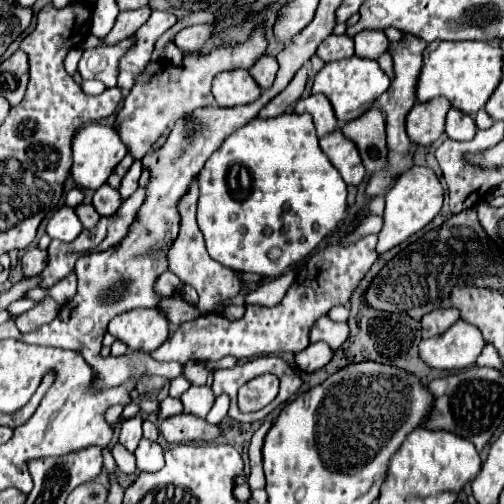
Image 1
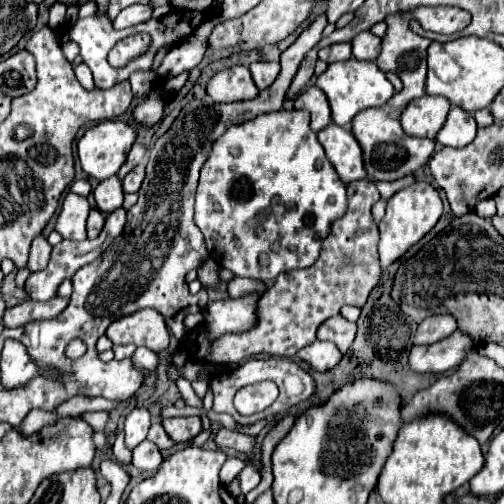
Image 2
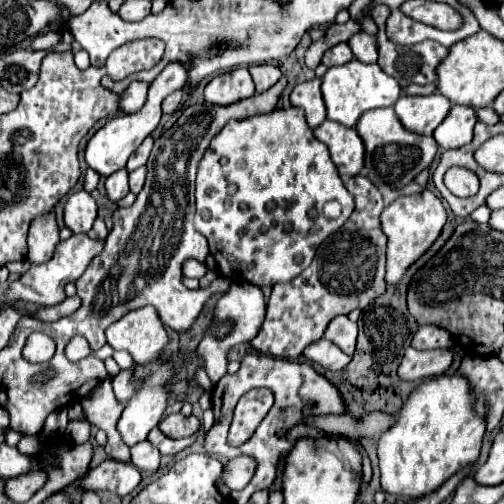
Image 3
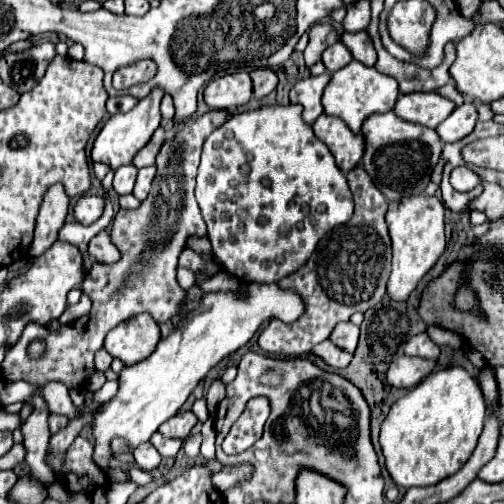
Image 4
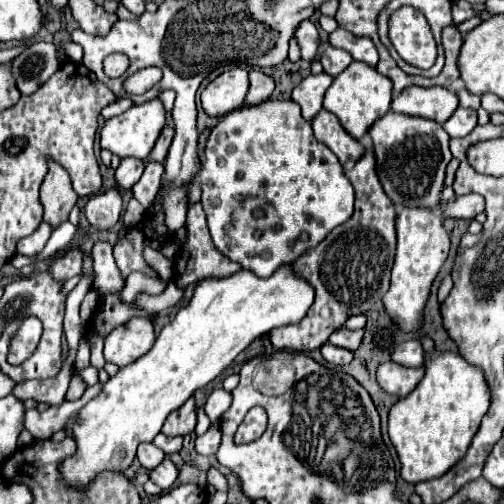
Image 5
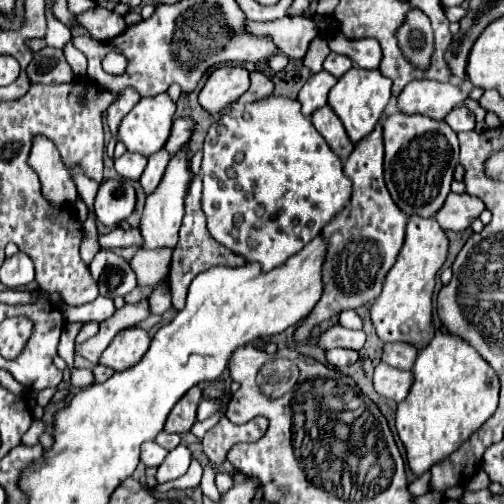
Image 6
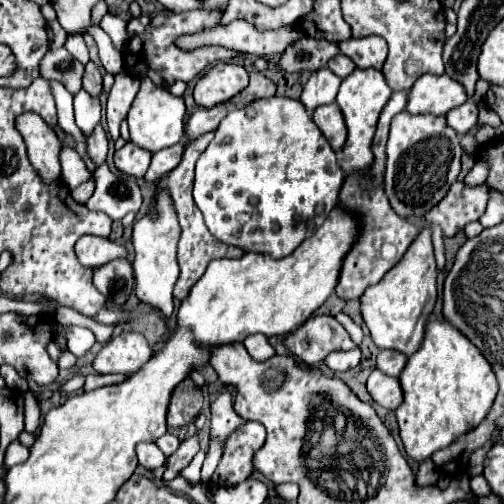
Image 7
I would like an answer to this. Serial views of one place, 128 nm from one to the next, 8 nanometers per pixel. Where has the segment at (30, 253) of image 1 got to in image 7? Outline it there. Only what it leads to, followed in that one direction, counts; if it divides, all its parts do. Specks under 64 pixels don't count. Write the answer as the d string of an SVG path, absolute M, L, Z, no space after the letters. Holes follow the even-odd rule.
M36 112L20 114L16 118L16 128L26 142L28 158L40 176L48 182L60 180L60 142L56 132L52 132L52 128Z

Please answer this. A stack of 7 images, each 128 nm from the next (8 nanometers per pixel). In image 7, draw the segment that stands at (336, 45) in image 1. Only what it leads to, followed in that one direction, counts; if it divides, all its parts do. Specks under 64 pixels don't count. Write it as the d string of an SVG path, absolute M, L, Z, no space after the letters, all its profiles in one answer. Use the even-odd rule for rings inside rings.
M338 54L338 56L334 56L330 62L328 62L328 68L336 74L336 76L340 76L340 78L346 78L348 74L352 74L354 72L354 68L356 68L356 64L348 58L348 56L344 56L344 54Z

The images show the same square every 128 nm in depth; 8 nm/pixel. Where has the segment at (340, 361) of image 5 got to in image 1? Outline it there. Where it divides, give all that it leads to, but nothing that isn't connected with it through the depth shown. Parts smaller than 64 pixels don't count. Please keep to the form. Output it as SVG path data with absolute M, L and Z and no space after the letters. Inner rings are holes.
M316 342L302 352L296 352L296 364L304 372L316 372L324 368L332 360L332 356L334 356L334 350L326 342Z

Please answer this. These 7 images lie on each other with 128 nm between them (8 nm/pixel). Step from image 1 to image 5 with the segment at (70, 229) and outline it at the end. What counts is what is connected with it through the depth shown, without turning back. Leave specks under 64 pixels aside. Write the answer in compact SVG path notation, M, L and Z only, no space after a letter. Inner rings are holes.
M110 188L92 196L84 208L84 214L94 228L110 230L122 216L120 188Z

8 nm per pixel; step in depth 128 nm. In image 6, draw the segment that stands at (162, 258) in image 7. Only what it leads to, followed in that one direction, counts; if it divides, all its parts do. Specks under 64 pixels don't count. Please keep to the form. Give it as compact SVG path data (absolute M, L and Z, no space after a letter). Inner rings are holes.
M184 146L178 154L172 156L162 182L146 198L146 208L144 208L144 214L142 214L142 220L140 220L140 234L142 234L142 240L144 240L142 242L144 250L174 248L178 244L178 230L180 230L182 216L184 216L184 190L188 190L188 176L192 176L188 172L190 156L186 154L186 148L188 146ZM144 286L144 288L134 288L128 296L124 296L124 302L126 304L138 304L138 302L142 302L142 300L146 300L146 298L150 298L150 294L152 294L152 290L154 290L154 286ZM98 296L94 302L84 304L84 306L62 306L62 314L68 322L104 322L116 312L114 300L112 298L102 298Z

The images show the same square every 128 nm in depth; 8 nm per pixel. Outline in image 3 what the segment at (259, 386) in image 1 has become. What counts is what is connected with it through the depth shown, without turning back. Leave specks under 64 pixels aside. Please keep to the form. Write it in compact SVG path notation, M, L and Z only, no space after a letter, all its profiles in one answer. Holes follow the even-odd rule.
M256 388L252 392L246 392L234 410L234 420L228 432L228 446L242 446L244 442L248 442L272 404L274 396L272 392L268 392L268 388Z

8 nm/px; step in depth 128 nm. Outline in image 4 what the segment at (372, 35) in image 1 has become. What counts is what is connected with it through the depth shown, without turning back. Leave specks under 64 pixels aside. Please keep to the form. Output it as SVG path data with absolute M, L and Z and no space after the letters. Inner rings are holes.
M344 32L342 34L342 44L352 52L354 60L366 64L366 66L374 66L376 64L376 50L372 46L372 40L366 32Z

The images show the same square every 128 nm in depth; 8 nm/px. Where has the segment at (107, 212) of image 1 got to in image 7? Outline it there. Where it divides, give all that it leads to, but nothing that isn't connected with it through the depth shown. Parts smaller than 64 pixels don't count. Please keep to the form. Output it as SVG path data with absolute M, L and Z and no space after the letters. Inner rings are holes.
M128 142L124 148L116 150L114 164L120 172L142 178L150 166L150 158L152 158L152 152L146 152L144 148Z

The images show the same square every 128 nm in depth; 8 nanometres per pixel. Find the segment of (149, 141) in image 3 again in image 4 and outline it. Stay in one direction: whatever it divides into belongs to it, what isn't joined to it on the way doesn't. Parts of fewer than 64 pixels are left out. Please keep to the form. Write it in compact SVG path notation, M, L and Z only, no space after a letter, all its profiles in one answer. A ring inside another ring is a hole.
M158 128L156 132L154 132L154 136L152 136L152 140L134 156L134 166L136 168L144 168L144 166L152 166L154 162L156 162L156 156L158 156L158 152L160 152L160 148L162 148L162 144L164 144L164 128Z

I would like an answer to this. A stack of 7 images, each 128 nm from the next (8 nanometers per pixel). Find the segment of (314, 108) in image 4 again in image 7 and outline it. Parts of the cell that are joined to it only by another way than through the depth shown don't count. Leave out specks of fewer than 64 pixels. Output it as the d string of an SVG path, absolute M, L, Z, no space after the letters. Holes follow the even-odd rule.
M320 68L320 70L312 72L308 82L304 84L300 102L306 106L308 112L314 112L314 108L318 108L322 104L332 104L336 100L340 82L342 80L336 74L332 74L328 68Z

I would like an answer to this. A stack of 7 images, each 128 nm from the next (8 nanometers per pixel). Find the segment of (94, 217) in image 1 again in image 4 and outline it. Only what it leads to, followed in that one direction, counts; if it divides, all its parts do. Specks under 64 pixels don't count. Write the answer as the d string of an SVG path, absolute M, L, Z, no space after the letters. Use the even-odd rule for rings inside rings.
M100 232L90 240L90 256L102 264L114 264L120 260L120 252L114 248L108 232Z

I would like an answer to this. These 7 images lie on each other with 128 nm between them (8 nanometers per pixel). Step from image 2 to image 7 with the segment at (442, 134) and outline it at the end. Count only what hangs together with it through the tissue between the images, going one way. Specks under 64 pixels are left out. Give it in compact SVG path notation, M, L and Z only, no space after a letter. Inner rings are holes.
M474 100L464 102L460 108L454 108L452 112L448 112L446 118L448 118L448 124L450 124L458 134L470 132L470 130L476 126L476 120L478 120L476 102L474 102Z

